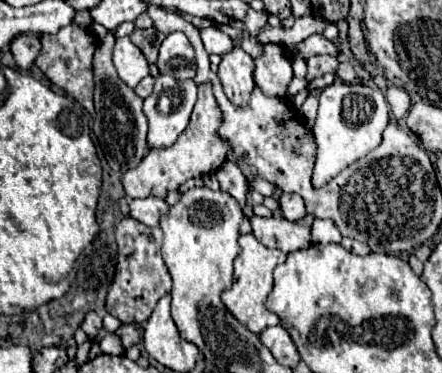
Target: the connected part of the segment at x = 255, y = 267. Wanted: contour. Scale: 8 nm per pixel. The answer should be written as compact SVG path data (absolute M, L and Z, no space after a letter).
M251 233L249 235L241 235L239 237L239 245L241 245L241 255L235 259L235 273L233 273L233 285L231 289L223 291L221 301L225 303L225 307L233 313L233 317L245 325L249 331L253 333L261 333L263 329L271 327L271 325L279 325L279 317L275 313L271 313L265 307L267 295L273 289L273 269L281 263L285 263L287 255L279 249L269 249L263 243L259 243Z

